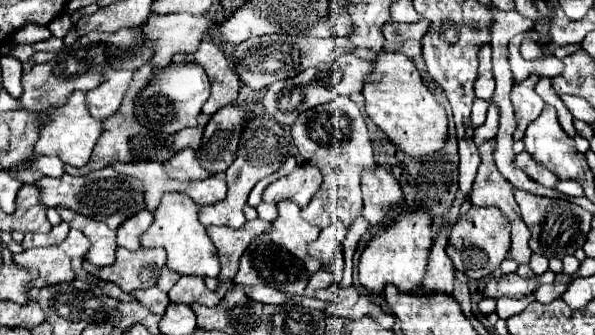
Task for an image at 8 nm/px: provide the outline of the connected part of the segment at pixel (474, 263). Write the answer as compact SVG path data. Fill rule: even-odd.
M471 207L467 215L463 215L449 233L447 255L451 257L457 271L465 273L471 279L481 279L493 273L509 253L509 221L505 221L503 213L493 207Z

